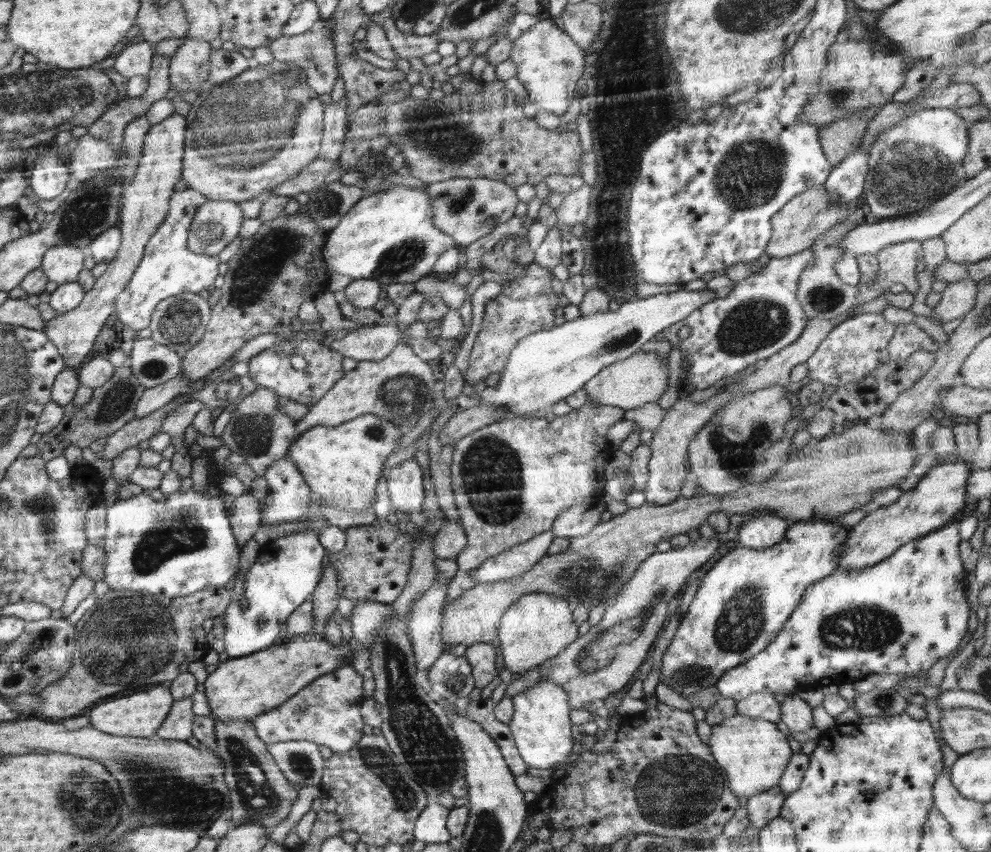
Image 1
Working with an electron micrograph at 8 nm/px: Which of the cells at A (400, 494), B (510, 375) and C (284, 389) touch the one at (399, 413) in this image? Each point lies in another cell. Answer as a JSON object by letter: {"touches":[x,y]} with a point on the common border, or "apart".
{"A":"apart","B":"apart","C":{"touches":[329,388]}}

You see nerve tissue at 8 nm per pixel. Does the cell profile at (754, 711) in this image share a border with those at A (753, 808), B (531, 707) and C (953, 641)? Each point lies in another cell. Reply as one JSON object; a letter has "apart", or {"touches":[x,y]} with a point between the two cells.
{"A":"apart","B":"apart","C":{"touches":[756,691]}}

